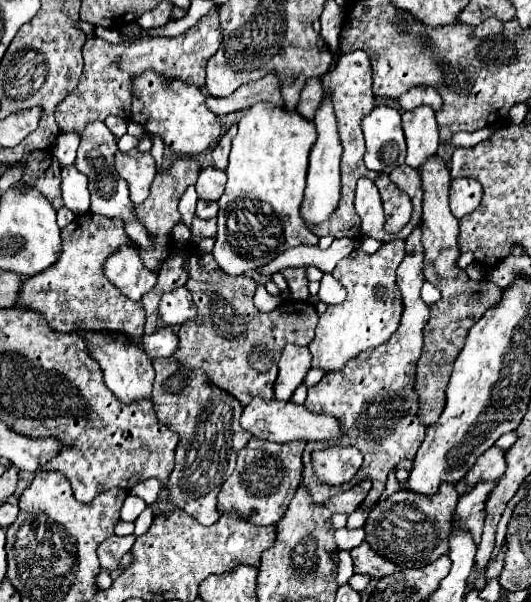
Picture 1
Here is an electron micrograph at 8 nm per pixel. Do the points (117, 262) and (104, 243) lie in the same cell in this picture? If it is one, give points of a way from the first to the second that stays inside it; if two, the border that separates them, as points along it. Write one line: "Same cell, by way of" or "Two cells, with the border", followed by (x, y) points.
Two cells, with the border (132, 243), (123, 244), (113, 254), (108, 255), (108, 258), (104, 259), (102, 269), (105, 276), (127, 298), (130, 298), (132, 301), (141, 301)

